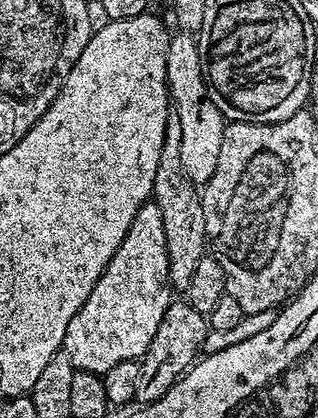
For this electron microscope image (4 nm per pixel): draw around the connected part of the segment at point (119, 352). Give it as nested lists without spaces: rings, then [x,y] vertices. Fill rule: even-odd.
[[[149,200],[138,208],[134,222],[126,232],[122,244],[118,244],[118,252],[106,264],[98,284],[94,284],[94,292],[84,298],[84,302],[76,307],[74,320],[66,324],[66,336],[62,347],[63,353],[70,356],[77,370],[85,370],[91,374],[103,375],[114,364],[134,362],[143,359],[150,348],[150,340],[154,340],[154,332],[158,332],[158,324],[162,324],[162,315],[174,300],[172,283],[168,280],[168,257],[166,256],[166,228],[162,224],[162,212],[154,200]]]

